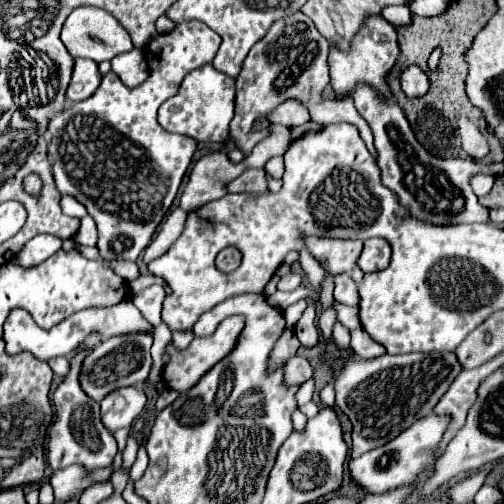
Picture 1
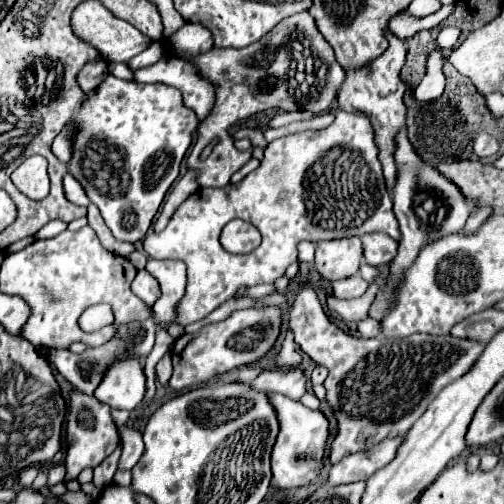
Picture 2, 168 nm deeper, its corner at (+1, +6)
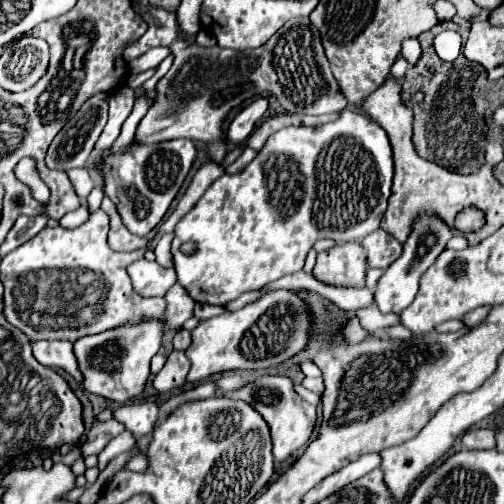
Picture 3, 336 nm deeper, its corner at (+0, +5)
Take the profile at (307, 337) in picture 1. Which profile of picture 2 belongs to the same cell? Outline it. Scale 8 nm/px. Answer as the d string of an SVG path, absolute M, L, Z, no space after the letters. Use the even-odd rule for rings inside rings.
M303 288L297 294L289 316L295 342L311 360L329 370L325 380L327 402L335 410L339 422L339 434L329 454L333 464L347 454L373 448L389 436L405 434L427 410L429 402L447 384L461 378L485 348L473 340L433 334L415 334L395 340L351 338L325 316L313 288Z

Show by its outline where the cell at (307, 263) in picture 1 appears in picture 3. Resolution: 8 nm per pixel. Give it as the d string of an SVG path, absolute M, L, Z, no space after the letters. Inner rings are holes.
M370 305L368 309L358 309L356 315L360 317L362 327L368 329L370 333L380 333L386 327L400 323L400 315L394 315L394 313L384 315L384 313L380 313L380 309L376 305Z

